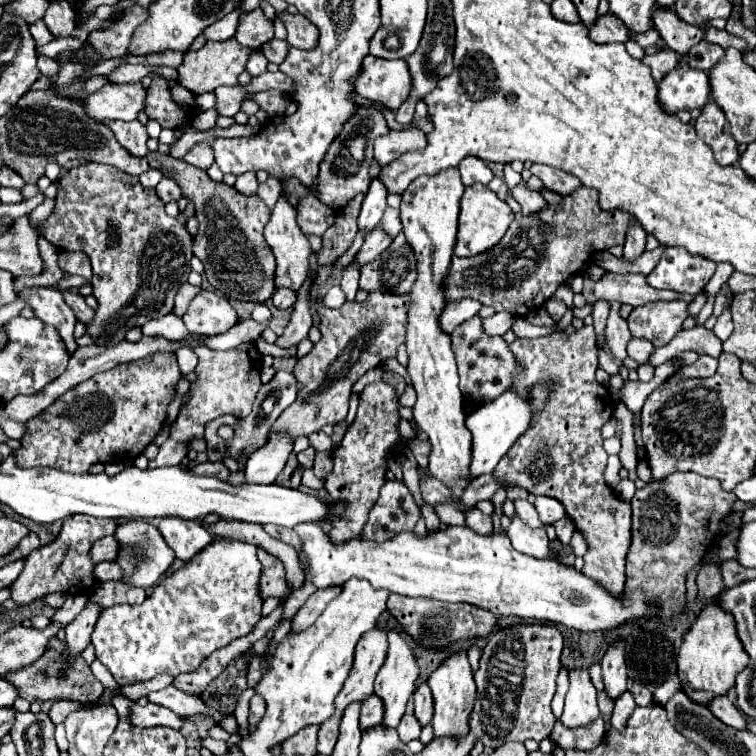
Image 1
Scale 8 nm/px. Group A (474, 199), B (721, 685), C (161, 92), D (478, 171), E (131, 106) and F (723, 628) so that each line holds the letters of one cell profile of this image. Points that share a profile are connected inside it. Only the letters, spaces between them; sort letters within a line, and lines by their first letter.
A
B F
C
D
E

